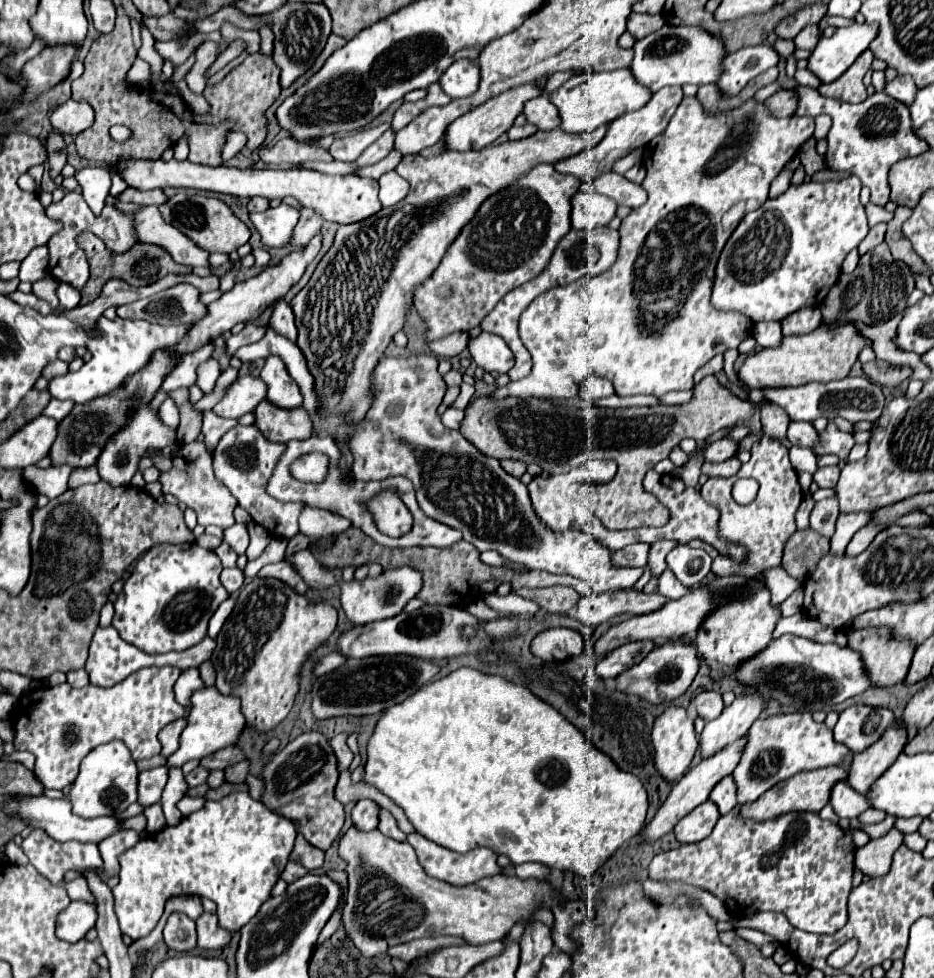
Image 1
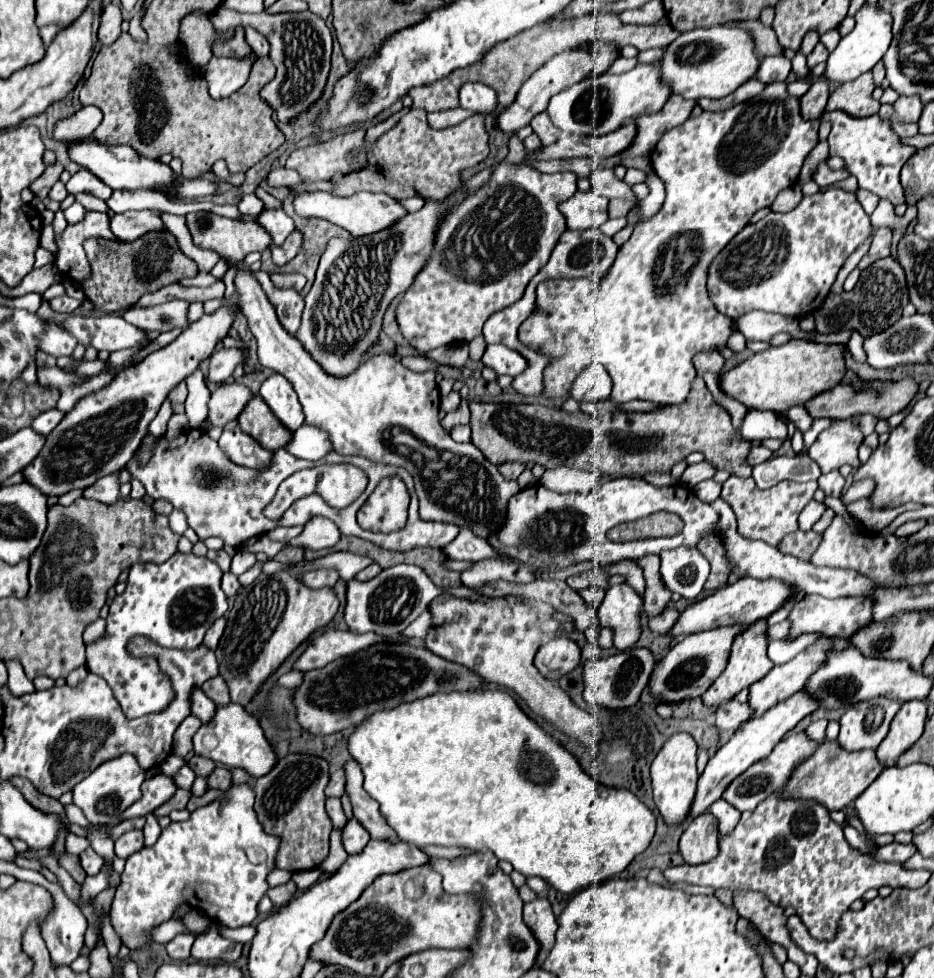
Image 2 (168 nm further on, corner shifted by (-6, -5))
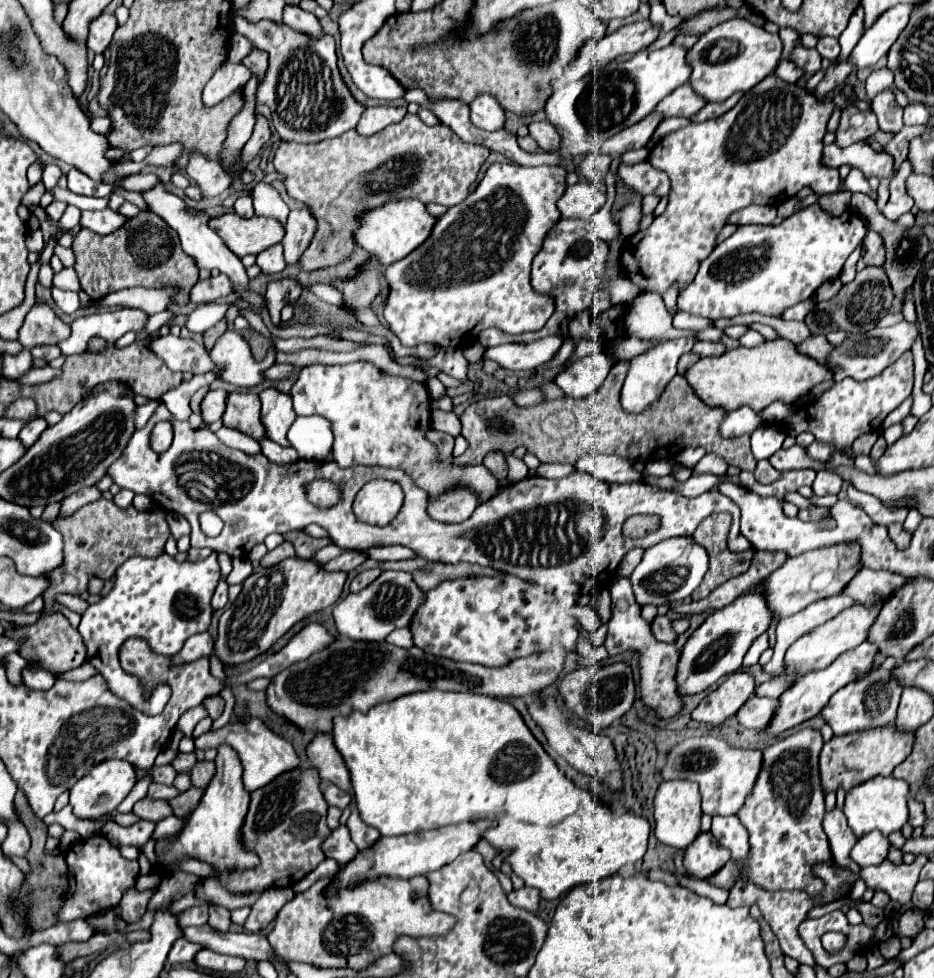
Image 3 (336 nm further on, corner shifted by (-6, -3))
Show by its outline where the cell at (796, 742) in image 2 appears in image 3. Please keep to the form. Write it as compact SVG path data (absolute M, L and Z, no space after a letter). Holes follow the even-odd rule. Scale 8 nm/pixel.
M698 736L688 738L676 744L668 754L668 764L662 770L664 780L686 778L700 784L702 794L702 810L710 816L736 814L740 806L744 806L748 794L752 794L752 786L760 774L762 752L760 750L742 750L732 748L724 740L714 736Z

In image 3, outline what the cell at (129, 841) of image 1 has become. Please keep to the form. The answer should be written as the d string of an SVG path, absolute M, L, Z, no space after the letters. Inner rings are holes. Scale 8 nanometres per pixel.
M140 820L136 822L134 826L120 826L116 822L108 822L102 832L104 836L112 842L112 846L116 848L122 848L122 846L136 846L136 848L142 848L152 832L154 832L154 822L148 822L148 820Z

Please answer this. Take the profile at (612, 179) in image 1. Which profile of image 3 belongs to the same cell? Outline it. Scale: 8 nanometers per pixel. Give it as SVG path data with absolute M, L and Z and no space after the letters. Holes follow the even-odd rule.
M592 152L592 154L586 154L584 160L580 162L578 170L580 174L596 184L596 182L604 182L608 170L610 170L610 164L612 164L612 156L610 154L600 154L600 152Z

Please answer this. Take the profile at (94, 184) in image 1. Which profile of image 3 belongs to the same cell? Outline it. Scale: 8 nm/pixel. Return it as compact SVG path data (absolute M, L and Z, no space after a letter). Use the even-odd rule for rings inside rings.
M72 168L68 174L68 182L70 182L70 190L76 194L86 194L86 196L110 196L112 194L112 186L110 184L102 184L102 182L92 182L86 174L82 174L80 170Z

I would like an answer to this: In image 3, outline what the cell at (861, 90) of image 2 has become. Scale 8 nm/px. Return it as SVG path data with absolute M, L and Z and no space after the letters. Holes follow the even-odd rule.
M844 86L842 94L850 100L846 108L842 108L840 124L836 130L836 144L838 146L850 146L858 140L870 138L878 130L876 114L874 112L862 112L856 106L856 92L852 86Z

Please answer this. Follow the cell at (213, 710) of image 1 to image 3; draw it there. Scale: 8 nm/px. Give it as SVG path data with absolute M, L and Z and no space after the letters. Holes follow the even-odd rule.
M248 716L244 720L238 722L230 722L218 730L210 730L206 734L202 734L202 738L196 738L196 750L208 750L208 748L218 748L222 744L230 746L232 750L236 750L242 768L244 768L244 788L248 792L254 792L262 786L266 786L268 782L272 782L278 774L292 770L296 766L300 766L300 758L296 756L292 744L288 740L284 740L282 736L274 734L260 718L256 716Z

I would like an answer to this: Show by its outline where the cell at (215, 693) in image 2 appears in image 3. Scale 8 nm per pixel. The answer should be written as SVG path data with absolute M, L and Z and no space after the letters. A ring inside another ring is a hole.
M214 694L212 698L206 698L206 700L202 702L202 706L208 710L210 718L216 720L216 718L222 714L222 710L224 710L224 700L222 700L218 694Z

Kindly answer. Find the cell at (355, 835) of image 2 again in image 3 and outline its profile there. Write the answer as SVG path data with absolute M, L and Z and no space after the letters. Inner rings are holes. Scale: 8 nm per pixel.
M338 826L336 830L332 830L332 834L324 840L322 850L328 858L338 860L338 864L346 864L358 854L358 848L352 842L346 826Z

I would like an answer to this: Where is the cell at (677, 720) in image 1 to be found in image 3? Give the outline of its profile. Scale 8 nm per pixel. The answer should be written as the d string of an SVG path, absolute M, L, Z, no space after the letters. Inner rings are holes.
M682 778L662 782L654 798L654 818L656 818L656 838L674 848L686 848L700 832L700 792L696 782Z

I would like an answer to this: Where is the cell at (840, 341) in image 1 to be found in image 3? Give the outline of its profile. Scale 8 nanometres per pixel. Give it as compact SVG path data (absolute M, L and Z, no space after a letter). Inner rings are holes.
M766 340L754 348L734 348L716 358L700 358L688 372L686 380L696 390L696 394L708 406L722 406L726 410L736 410L740 406L750 406L760 412L772 402L792 404L814 386L832 380L832 370L814 358L802 354L790 340Z

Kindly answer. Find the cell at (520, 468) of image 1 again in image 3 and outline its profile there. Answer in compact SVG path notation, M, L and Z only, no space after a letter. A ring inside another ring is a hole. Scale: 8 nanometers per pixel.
M502 452L488 454L488 458L484 458L482 464L486 464L488 470L498 476L498 480L504 480L508 476L508 462L506 462L506 456Z

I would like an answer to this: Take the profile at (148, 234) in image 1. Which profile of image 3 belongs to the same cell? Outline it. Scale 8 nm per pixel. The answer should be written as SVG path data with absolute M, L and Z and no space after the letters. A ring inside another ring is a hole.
M96 210L96 212L84 212L80 224L88 230L94 230L98 234L110 234L116 232L120 226L128 222L128 216L116 212L116 210Z

